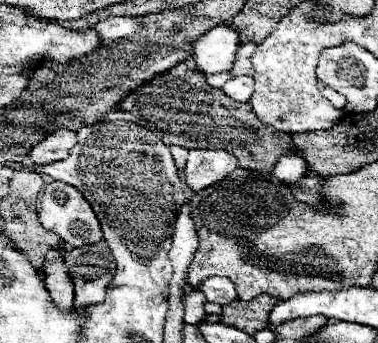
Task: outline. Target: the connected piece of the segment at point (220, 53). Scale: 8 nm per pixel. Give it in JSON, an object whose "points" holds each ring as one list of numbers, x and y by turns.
{"points":[[229,25,213,27,209,33,193,43,195,67,203,73,221,73,233,67,233,59,239,47,239,33]]}

